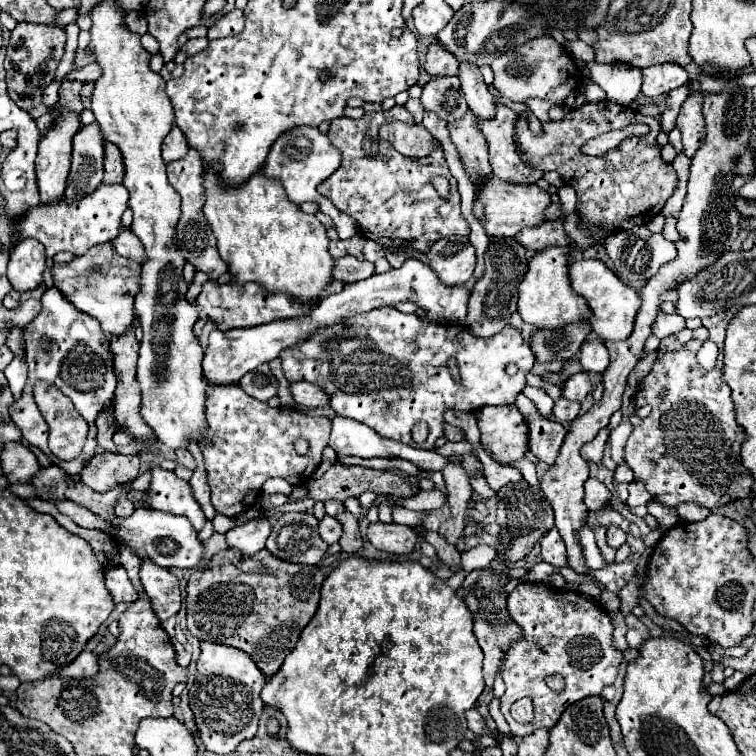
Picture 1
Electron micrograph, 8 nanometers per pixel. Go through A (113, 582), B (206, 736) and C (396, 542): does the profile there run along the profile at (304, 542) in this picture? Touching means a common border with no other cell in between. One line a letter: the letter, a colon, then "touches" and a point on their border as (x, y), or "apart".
A: apart
B: apart
C: apart

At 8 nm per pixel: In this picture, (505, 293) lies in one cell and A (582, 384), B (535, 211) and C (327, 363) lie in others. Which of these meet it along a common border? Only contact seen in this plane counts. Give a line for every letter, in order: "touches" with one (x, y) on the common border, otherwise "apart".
A: apart
B: touches (502, 236)
C: touches (483, 337)

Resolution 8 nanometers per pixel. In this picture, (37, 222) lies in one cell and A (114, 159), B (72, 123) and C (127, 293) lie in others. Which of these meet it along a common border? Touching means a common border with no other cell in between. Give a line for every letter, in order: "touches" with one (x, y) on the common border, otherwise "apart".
A: touches (112, 183)
B: touches (51, 204)
C: touches (93, 247)

